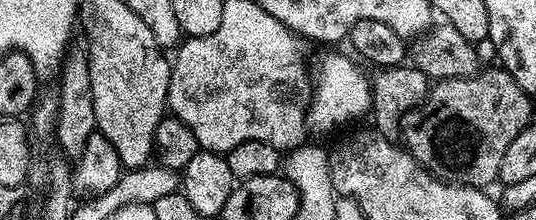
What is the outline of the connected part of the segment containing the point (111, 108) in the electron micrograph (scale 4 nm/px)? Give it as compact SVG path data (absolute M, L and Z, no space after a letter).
M93 50L93 54L85 55L89 70L89 82L93 90L93 114L97 132L112 143L113 149L120 156L120 162L124 169L144 167L152 159L155 131L168 111L167 91L171 81L172 61L166 55L121 54L121 52L117 54L115 50Z

